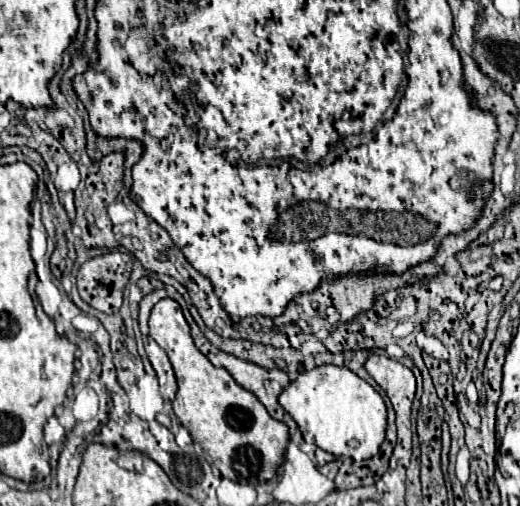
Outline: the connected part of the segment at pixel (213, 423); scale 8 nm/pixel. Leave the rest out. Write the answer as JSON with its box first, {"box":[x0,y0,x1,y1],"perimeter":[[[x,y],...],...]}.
{"box":[149,298,289,486],"perimeter":[[[163,298],[153,306],[149,330],[151,338],[167,352],[175,370],[177,396],[173,412],[211,462],[217,468],[221,466],[221,476],[251,486],[271,480],[281,466],[289,444],[287,424],[271,418],[253,392],[241,388],[225,368],[215,368],[207,356],[199,352],[181,306],[175,300]]]}

